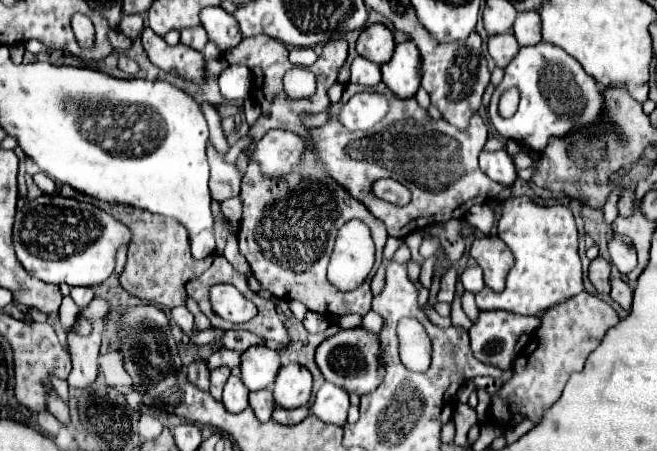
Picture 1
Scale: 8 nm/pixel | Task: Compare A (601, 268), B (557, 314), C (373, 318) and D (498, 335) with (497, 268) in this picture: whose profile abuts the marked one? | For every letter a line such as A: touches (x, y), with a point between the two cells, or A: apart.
A: apart
B: apart
C: apart
D: apart

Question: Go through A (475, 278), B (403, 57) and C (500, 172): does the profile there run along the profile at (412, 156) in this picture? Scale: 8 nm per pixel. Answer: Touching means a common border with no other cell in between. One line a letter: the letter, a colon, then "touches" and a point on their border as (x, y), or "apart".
A: apart
B: touches (395, 94)
C: touches (485, 174)

